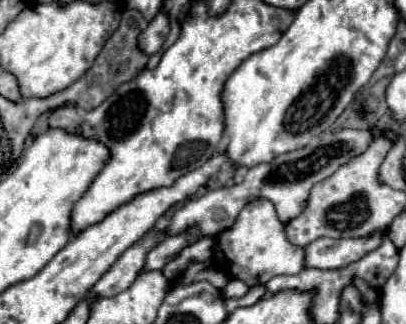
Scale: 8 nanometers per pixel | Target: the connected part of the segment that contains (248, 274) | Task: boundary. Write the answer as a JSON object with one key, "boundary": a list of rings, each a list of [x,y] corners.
{"boundary":[[[268,200],[250,202],[244,206],[228,230],[216,236],[214,258],[222,268],[230,272],[232,278],[242,280],[246,286],[266,284],[270,278],[280,274],[298,274],[304,268],[302,248],[292,246],[286,238],[284,224],[276,218],[276,210]]]}

